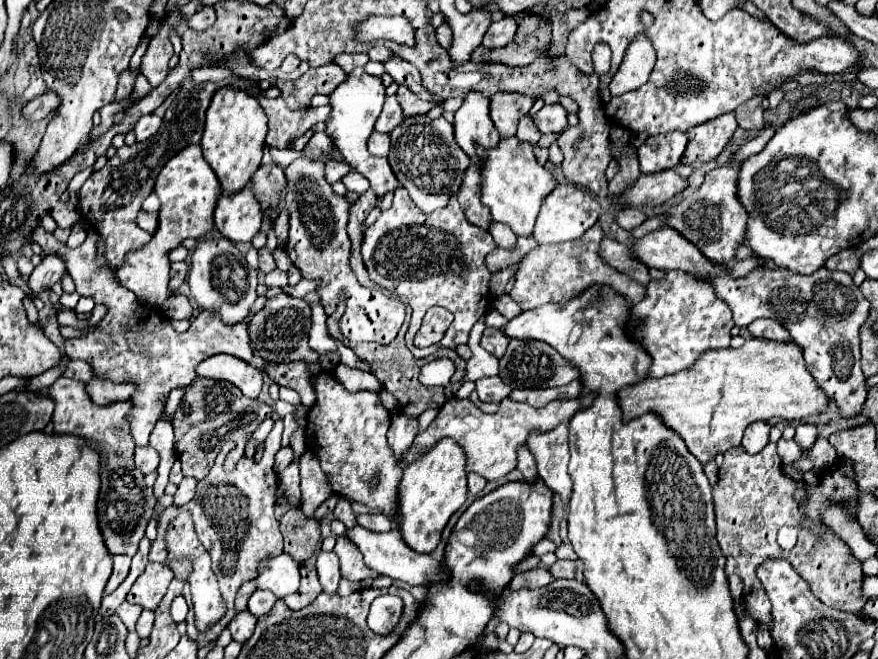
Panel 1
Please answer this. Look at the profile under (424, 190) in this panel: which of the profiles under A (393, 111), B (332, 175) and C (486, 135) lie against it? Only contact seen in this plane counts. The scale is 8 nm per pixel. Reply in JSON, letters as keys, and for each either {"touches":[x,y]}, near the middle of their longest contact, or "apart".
{"A":{"touches":[398,124]},"B":"apart","C":{"touches":[459,144]}}

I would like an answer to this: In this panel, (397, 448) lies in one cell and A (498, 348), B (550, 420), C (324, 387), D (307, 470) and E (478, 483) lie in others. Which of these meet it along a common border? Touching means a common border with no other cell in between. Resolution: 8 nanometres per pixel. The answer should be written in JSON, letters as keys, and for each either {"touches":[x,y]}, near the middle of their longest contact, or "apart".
{"A":"apart","B":{"touches":[409,449]},"C":{"touches":[387,443]},"D":"apart","E":"apart"}

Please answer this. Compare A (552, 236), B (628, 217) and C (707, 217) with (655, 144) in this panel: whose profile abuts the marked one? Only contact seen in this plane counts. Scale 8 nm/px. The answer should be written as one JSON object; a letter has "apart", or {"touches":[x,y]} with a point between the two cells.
{"A":"apart","B":"apart","C":"apart"}

